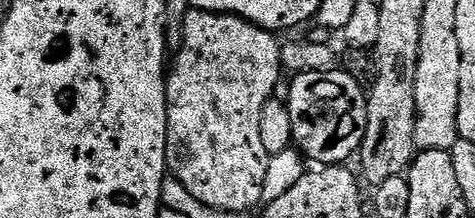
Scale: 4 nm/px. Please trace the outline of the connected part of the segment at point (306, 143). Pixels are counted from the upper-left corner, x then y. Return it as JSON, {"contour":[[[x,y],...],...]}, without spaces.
{"contour":[[[341,68],[298,74],[292,81],[287,105],[296,149],[313,164],[348,163],[348,158],[360,151],[367,132],[367,94],[363,86],[361,90],[360,84]]]}

